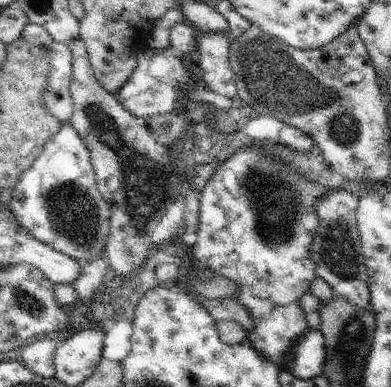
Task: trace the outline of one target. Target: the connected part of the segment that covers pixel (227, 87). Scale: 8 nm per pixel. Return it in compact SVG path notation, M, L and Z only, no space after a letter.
M194 27L197 33L197 57L196 62L200 71L200 79L203 80L205 89L225 97L235 97L237 95L236 82L234 81L235 72L229 63L230 41L225 33L201 33Z

